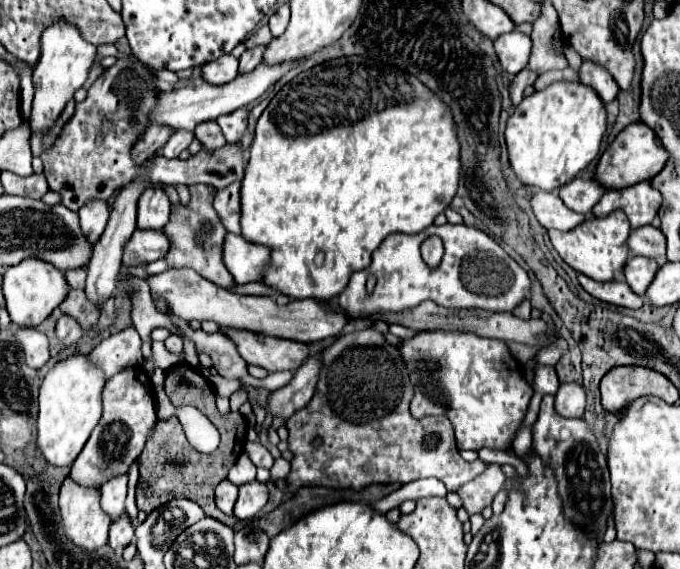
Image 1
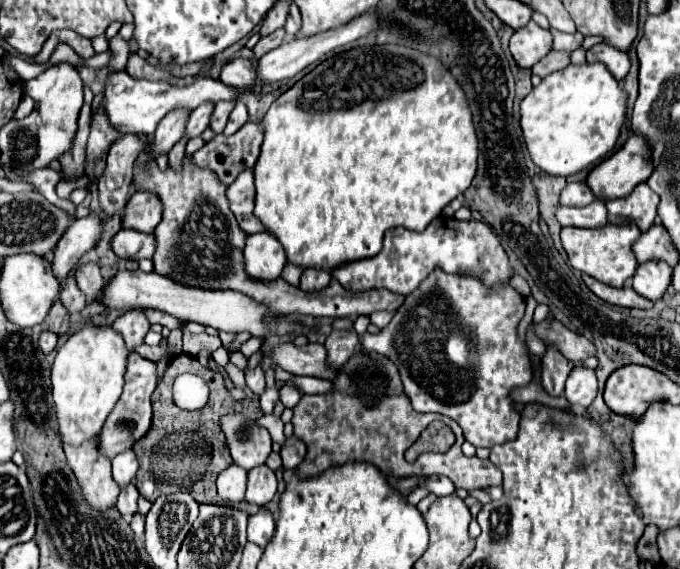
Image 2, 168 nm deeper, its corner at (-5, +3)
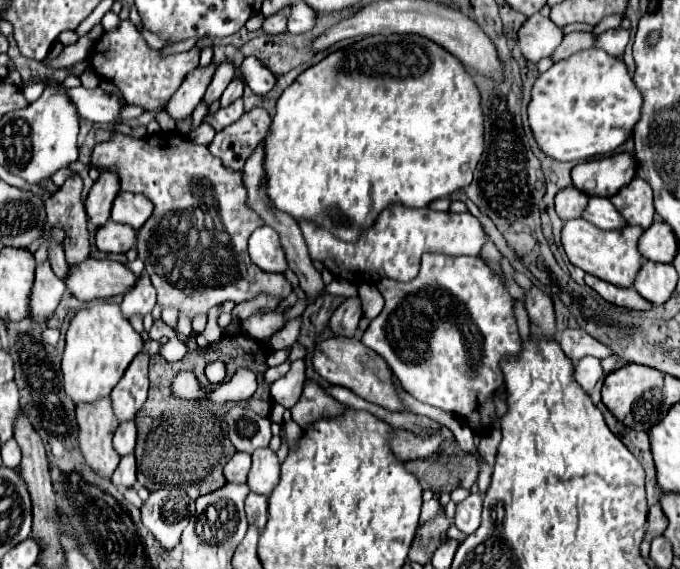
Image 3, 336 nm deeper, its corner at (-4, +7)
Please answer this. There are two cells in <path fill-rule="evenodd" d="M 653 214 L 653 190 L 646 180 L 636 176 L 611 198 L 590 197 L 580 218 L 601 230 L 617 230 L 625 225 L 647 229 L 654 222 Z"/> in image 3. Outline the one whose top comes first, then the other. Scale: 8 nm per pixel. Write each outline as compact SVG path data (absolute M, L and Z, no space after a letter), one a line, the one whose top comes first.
M636 176L620 192L608 199L621 214L626 225L647 229L654 222L654 193L646 180Z
M592 196L585 205L581 219L588 220L593 226L601 230L617 230L626 225L621 214L610 200L601 196Z

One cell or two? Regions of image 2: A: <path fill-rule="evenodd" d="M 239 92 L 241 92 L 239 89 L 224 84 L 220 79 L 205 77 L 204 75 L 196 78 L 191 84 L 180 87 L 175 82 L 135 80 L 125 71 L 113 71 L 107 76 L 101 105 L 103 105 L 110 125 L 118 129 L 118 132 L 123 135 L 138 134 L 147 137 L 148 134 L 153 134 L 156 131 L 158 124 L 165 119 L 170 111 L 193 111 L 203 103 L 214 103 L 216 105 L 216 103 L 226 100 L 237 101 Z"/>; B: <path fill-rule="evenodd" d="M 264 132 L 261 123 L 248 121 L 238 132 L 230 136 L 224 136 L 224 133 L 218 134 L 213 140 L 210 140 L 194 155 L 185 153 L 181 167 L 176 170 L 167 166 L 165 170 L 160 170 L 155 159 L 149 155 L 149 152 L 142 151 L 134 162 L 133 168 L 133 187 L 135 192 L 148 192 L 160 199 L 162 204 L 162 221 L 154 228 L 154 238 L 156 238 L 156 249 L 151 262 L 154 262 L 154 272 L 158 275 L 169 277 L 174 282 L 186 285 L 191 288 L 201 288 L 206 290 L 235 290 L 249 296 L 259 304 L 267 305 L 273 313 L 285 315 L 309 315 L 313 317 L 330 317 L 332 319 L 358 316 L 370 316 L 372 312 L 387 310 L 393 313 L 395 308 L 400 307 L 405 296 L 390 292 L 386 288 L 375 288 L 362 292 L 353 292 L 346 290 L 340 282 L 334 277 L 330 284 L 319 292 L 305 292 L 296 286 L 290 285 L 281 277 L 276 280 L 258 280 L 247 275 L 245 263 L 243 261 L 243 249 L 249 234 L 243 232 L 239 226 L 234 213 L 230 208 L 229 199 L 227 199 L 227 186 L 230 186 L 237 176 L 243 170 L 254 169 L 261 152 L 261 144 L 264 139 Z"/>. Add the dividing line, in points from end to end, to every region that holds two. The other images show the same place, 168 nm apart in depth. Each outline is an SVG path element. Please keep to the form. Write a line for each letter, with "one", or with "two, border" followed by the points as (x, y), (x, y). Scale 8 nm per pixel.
A: one
B: two, border (193, 155), (192, 160), (198, 166), (209, 167), (226, 187)

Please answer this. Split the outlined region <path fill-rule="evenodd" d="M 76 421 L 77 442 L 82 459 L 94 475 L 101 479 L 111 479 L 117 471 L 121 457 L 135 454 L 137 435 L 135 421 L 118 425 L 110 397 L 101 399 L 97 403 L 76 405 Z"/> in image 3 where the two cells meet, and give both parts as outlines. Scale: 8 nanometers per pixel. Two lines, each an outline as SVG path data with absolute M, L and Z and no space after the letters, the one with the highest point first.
M110 397L101 399L97 403L76 405L76 421L78 426L77 442L82 459L85 460L94 475L101 479L111 479L117 471L121 457L112 446L112 439L115 431L117 431L118 422L112 410Z
M135 421L118 425L112 439L112 446L120 457L135 454L136 435Z

